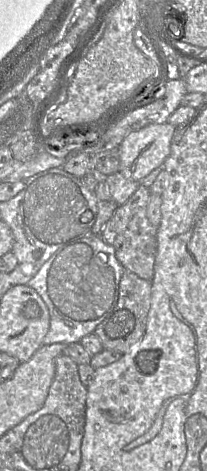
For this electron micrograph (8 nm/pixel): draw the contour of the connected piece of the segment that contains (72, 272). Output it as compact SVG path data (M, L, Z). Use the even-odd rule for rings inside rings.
M100 235L67 242L51 255L27 284L37 291L49 310L50 327L43 345L68 346L94 333L116 306L124 271L114 247L104 242Z

